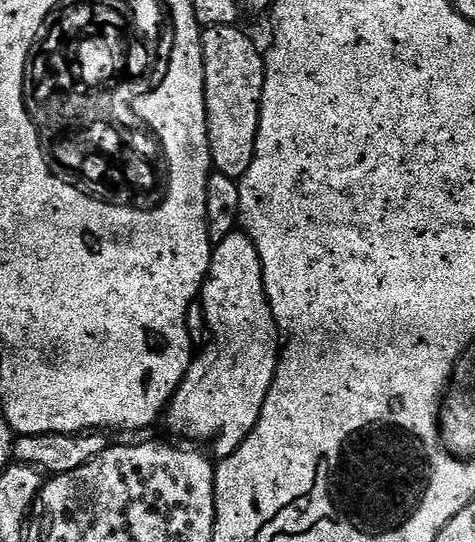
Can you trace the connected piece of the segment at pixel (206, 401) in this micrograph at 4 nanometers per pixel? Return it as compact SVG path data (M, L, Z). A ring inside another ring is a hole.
M235 230L228 234L228 238L224 238L224 242L213 245L210 275L202 286L200 307L206 316L210 345L206 352L199 351L195 355L188 374L180 382L176 394L170 400L170 407L164 413L164 424L166 420L167 426L176 435L187 436L190 442L214 440L213 455L225 458L231 456L241 446L242 440L248 438L248 434L257 426L264 398L268 398L272 378L278 369L280 355L280 333L266 297L260 254L252 238L248 238L245 232Z

